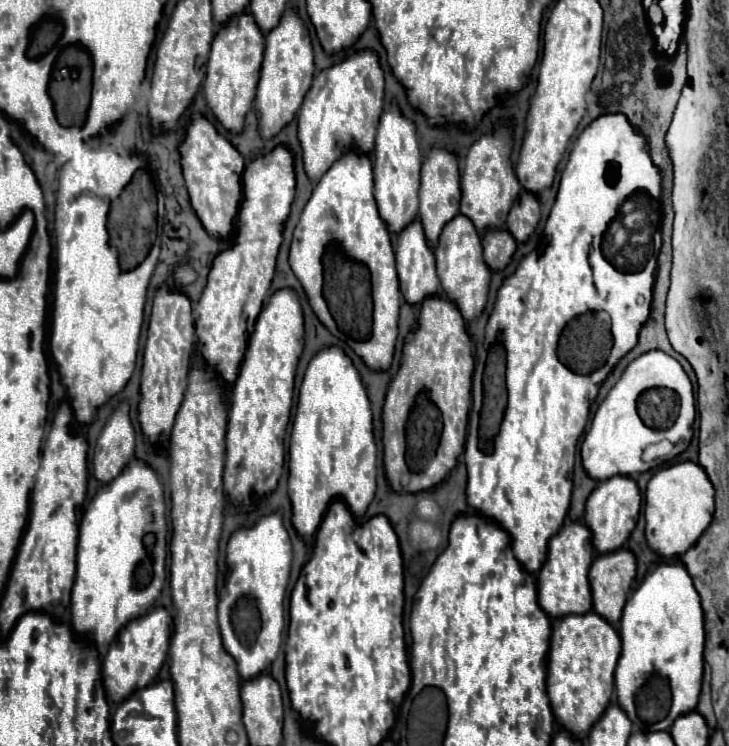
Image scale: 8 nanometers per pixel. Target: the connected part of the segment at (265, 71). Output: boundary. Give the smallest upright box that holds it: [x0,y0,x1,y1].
[256,10,314,140]

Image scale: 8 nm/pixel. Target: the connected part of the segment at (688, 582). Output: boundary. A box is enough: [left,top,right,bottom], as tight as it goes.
[614,558,704,730]

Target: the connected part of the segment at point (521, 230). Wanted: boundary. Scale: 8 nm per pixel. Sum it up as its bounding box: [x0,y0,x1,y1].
[506,190,540,242]

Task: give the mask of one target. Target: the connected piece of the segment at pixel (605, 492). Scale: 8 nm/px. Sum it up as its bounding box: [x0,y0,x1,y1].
[584,476,642,554]

